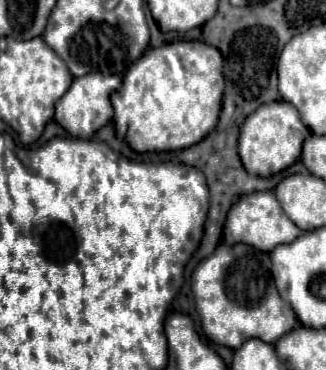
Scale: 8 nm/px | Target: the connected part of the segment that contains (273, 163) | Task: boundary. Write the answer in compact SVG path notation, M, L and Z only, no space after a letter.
M286 101L260 105L250 117L246 117L240 129L238 153L240 153L242 165L248 173L260 175L260 177L270 177L274 173L280 173L300 159L302 145L309 135L310 131L300 121L300 115L294 109L294 105Z

